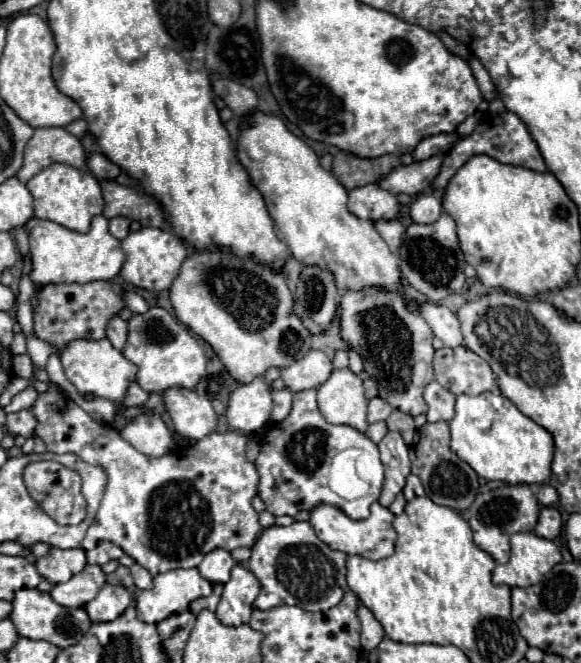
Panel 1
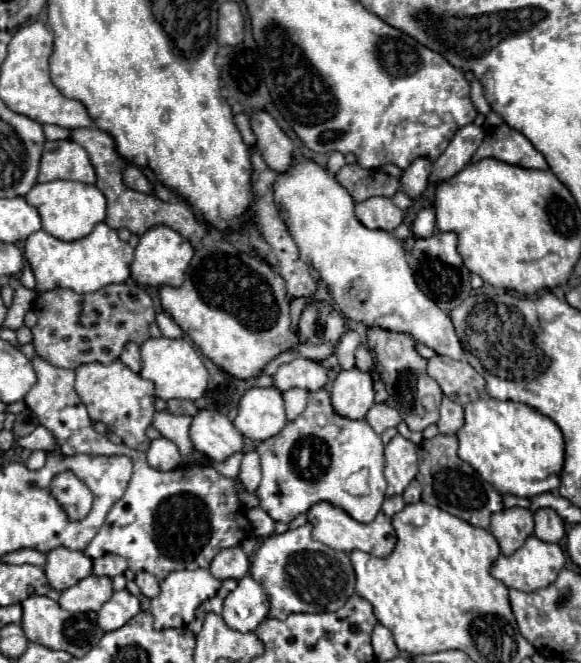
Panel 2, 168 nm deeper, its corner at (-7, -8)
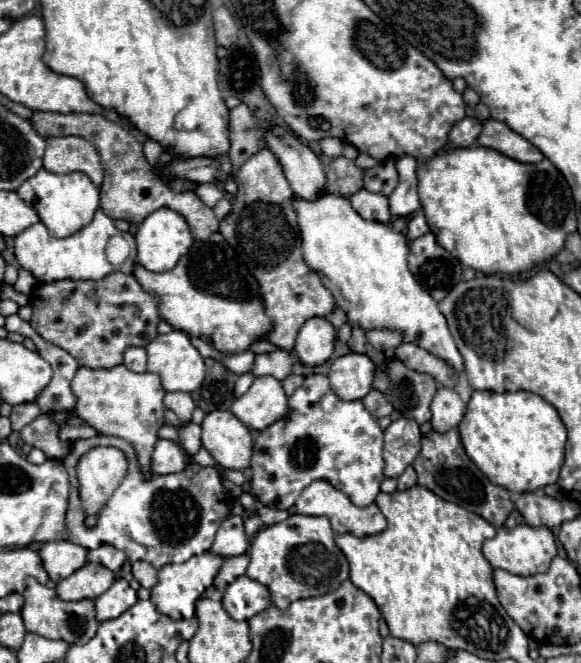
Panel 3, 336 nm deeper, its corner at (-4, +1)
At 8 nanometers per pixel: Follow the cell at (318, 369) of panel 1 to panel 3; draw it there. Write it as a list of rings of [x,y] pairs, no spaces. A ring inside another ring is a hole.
[[[273,351],[273,353],[267,353],[267,355],[257,355],[255,357],[255,367],[251,371],[255,377],[261,377],[261,375],[271,375],[279,381],[283,381],[287,375],[295,373],[295,375],[303,375],[303,377],[309,377],[313,375],[313,367],[309,365],[303,365],[295,353],[289,353],[289,351]]]

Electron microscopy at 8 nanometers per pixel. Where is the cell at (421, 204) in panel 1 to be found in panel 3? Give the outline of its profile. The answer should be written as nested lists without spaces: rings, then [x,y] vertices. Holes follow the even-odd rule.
[[[417,213],[417,215],[413,215],[409,219],[409,233],[407,233],[409,239],[417,239],[417,237],[425,235],[427,231],[429,231],[429,225],[427,225],[427,221],[425,221],[425,217],[421,213]]]

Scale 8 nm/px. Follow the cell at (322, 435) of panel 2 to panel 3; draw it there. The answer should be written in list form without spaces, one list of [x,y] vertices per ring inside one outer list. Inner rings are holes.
[[[327,375],[305,377],[303,385],[289,397],[289,415],[261,431],[253,445],[251,457],[251,493],[271,509],[289,509],[301,491],[313,481],[329,481],[335,489],[343,491],[353,505],[369,507],[379,495],[383,481],[383,431],[377,421],[367,413],[361,401],[341,401],[329,387]]]

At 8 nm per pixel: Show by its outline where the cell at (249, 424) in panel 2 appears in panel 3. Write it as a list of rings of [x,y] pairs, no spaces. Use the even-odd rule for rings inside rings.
[[[255,377],[247,393],[231,407],[231,413],[249,429],[265,429],[281,419],[287,409],[287,395],[275,377]]]

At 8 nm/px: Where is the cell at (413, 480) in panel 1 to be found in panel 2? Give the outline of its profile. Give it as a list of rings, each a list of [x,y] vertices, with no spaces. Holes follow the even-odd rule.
[[[412,480],[412,482],[408,484],[408,488],[404,490],[404,494],[402,494],[402,498],[404,498],[406,504],[420,502],[420,496],[422,496],[422,486],[418,484],[418,480]]]

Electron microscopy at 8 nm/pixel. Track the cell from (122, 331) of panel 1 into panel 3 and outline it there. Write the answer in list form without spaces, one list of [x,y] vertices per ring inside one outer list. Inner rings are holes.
[[[127,347],[123,353],[123,365],[135,373],[143,373],[145,371],[145,349],[143,347]]]

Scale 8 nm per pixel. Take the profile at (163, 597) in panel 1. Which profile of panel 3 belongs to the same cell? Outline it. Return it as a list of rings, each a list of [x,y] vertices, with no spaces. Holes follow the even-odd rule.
[[[201,553],[193,555],[189,561],[179,565],[165,565],[159,569],[159,583],[151,589],[151,601],[157,607],[159,613],[171,617],[171,619],[189,619],[195,615],[195,603],[201,597],[201,593],[211,587],[217,571],[221,569],[223,559],[213,553]]]

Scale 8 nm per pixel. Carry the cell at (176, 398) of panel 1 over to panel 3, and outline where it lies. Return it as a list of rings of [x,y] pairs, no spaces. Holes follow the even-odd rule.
[[[211,411],[205,415],[201,429],[201,445],[219,465],[239,471],[251,465],[251,433],[241,421],[237,421],[237,417],[233,417],[233,413]]]

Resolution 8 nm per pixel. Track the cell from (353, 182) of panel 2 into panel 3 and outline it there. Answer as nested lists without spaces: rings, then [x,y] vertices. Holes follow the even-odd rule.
[[[335,157],[327,171],[327,189],[349,197],[359,189],[363,189],[363,175],[365,169],[361,169],[355,161],[345,157]]]

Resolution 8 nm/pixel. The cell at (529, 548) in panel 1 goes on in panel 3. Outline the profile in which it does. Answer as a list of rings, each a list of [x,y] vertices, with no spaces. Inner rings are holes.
[[[523,523],[523,525],[517,525],[515,529],[501,527],[493,539],[487,539],[483,543],[483,555],[497,569],[505,569],[513,575],[529,577],[529,575],[545,573],[549,569],[553,557],[557,555],[557,545],[555,545],[555,537],[553,537],[551,529],[531,527],[531,525]]]

